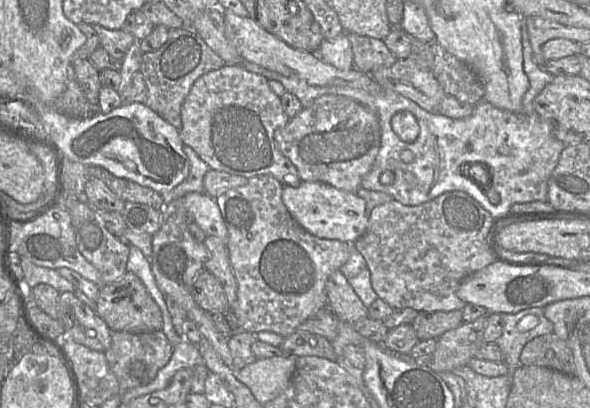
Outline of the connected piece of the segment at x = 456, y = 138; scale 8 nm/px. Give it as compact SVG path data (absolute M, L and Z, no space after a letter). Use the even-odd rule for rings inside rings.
M522 19L522 55L529 88L523 96L520 111L503 110L481 101L474 106L470 116L461 119L430 113L391 88L380 86L380 92L371 95L364 90L345 86L311 86L302 79L283 76L249 61L243 61L241 65L268 80L279 81L287 92L298 98L303 107L311 105L322 95L335 94L349 97L377 115L381 144L371 169L361 181L364 189L389 194L394 200L408 206L431 201L445 192L462 191L479 202L495 220L510 212L515 203L548 201L548 180L566 146L555 137L551 124L540 118L533 107L535 97L552 81L553 76L534 60L525 19ZM403 111L410 112L419 124L419 135L411 143L401 140L392 129L392 118ZM502 146L509 147L509 155L499 153ZM385 170L395 175L391 184L380 182L380 175ZM487 190L499 195L498 203L490 201Z

